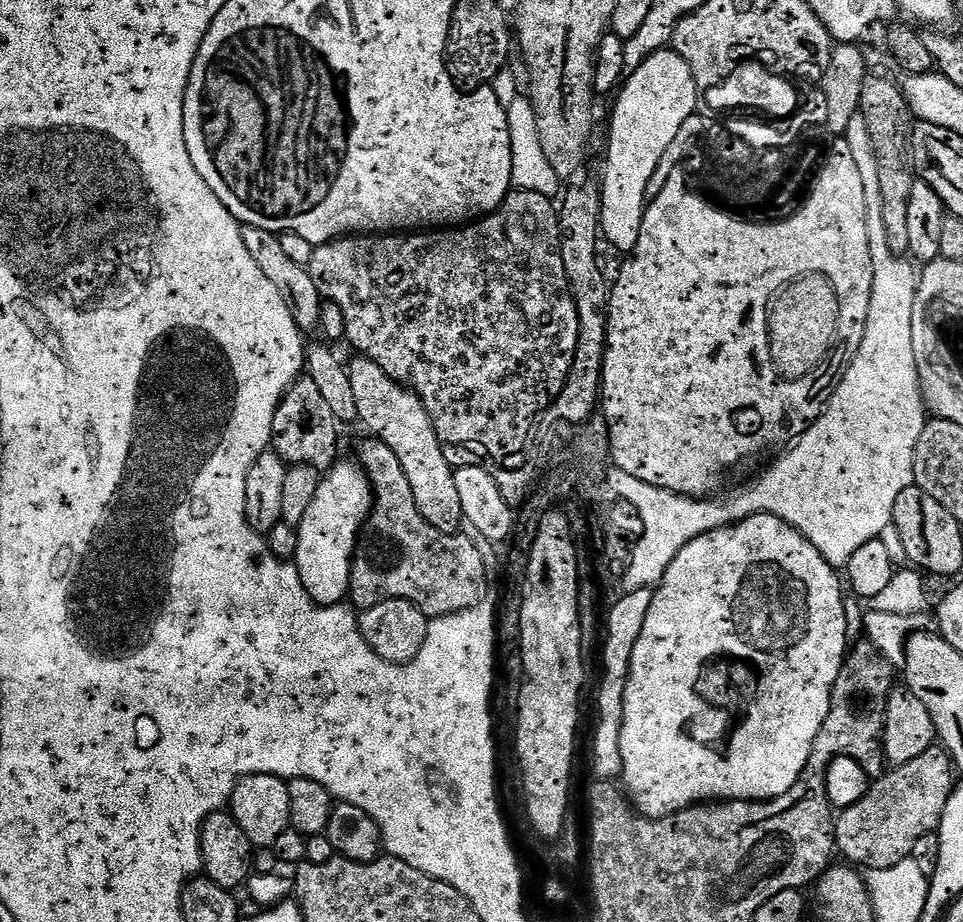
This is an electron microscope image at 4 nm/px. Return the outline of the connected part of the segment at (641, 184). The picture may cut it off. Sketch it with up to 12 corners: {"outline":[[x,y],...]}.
{"outline":[[677,52],[623,81],[600,231],[638,246],[646,186],[698,89]]}

